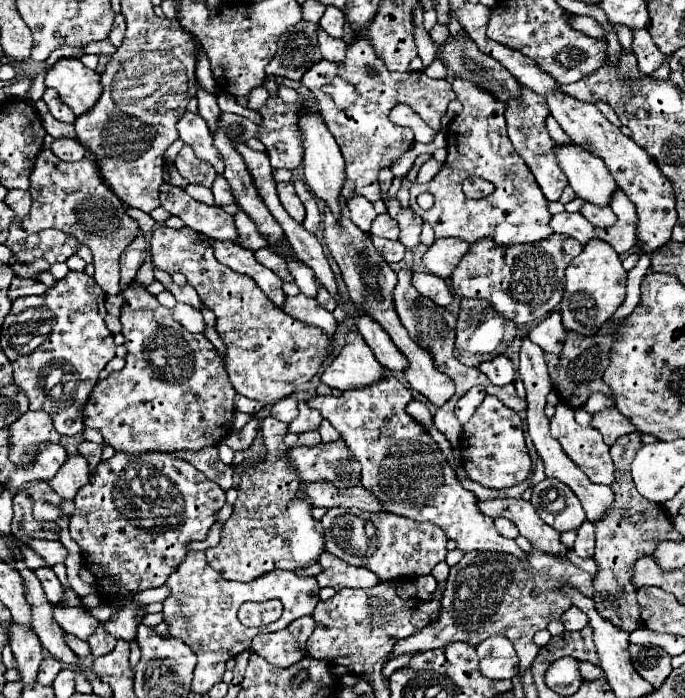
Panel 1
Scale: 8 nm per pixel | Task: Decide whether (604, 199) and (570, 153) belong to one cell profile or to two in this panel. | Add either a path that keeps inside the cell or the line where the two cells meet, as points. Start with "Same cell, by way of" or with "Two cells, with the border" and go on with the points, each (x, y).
Same cell, by way of (588, 176)

